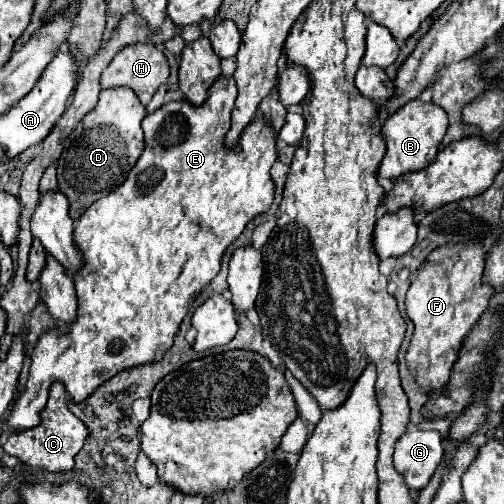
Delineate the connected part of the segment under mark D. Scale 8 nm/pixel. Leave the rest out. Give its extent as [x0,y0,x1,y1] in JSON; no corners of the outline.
[57,88,145,220]

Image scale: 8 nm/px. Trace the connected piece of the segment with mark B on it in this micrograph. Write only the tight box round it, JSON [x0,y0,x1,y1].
[377,100,447,180]

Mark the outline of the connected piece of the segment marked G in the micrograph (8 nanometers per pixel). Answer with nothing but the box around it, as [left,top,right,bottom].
[393,430,443,492]

